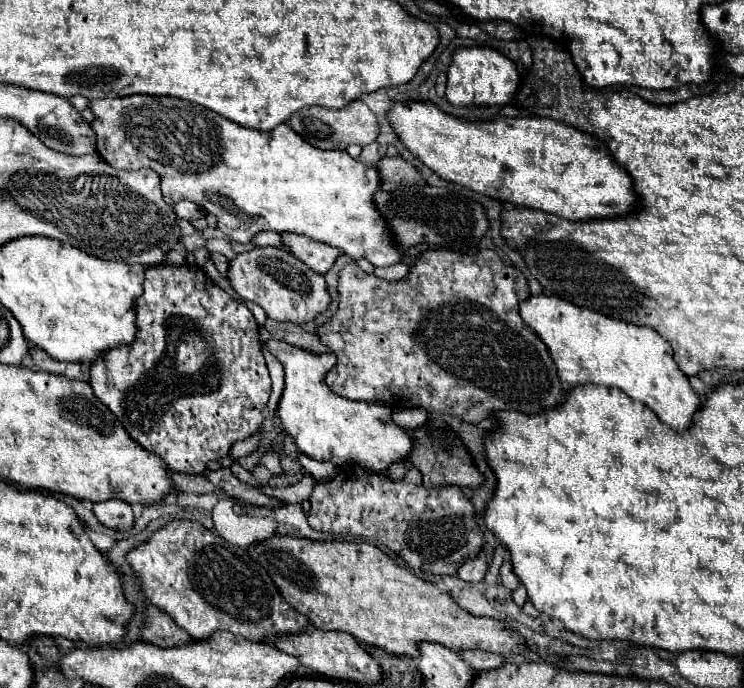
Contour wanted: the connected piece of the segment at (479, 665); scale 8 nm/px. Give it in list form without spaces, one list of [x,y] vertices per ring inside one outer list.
[[[463,650],[459,656],[469,662],[475,670],[493,670],[503,664],[503,658],[493,652],[483,652],[483,650]]]

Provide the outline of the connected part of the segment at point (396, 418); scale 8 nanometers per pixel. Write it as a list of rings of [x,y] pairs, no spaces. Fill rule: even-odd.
[[[395,410],[391,414],[393,422],[405,430],[417,430],[419,426],[423,426],[423,422],[427,420],[427,412],[425,410]]]

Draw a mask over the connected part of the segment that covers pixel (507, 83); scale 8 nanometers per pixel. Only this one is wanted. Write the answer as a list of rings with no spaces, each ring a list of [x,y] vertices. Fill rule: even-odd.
[[[465,46],[457,48],[451,56],[447,70],[447,100],[457,106],[467,104],[507,104],[511,102],[519,84],[517,66],[499,50],[487,46]]]

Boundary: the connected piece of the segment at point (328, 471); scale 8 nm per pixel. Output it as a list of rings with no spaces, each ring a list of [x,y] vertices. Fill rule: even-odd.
[[[299,454],[299,462],[315,480],[327,480],[335,476],[335,466],[331,462],[317,462],[313,458],[307,458],[305,454]]]

